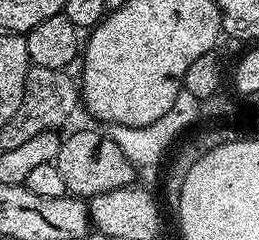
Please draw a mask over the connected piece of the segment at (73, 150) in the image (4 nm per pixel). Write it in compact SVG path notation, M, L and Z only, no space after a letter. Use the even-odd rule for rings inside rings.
M81 129L62 140L55 162L59 175L63 175L66 190L78 199L88 199L103 195L103 191L115 191L119 187L134 184L135 166L119 151L108 132L100 133L97 129Z

